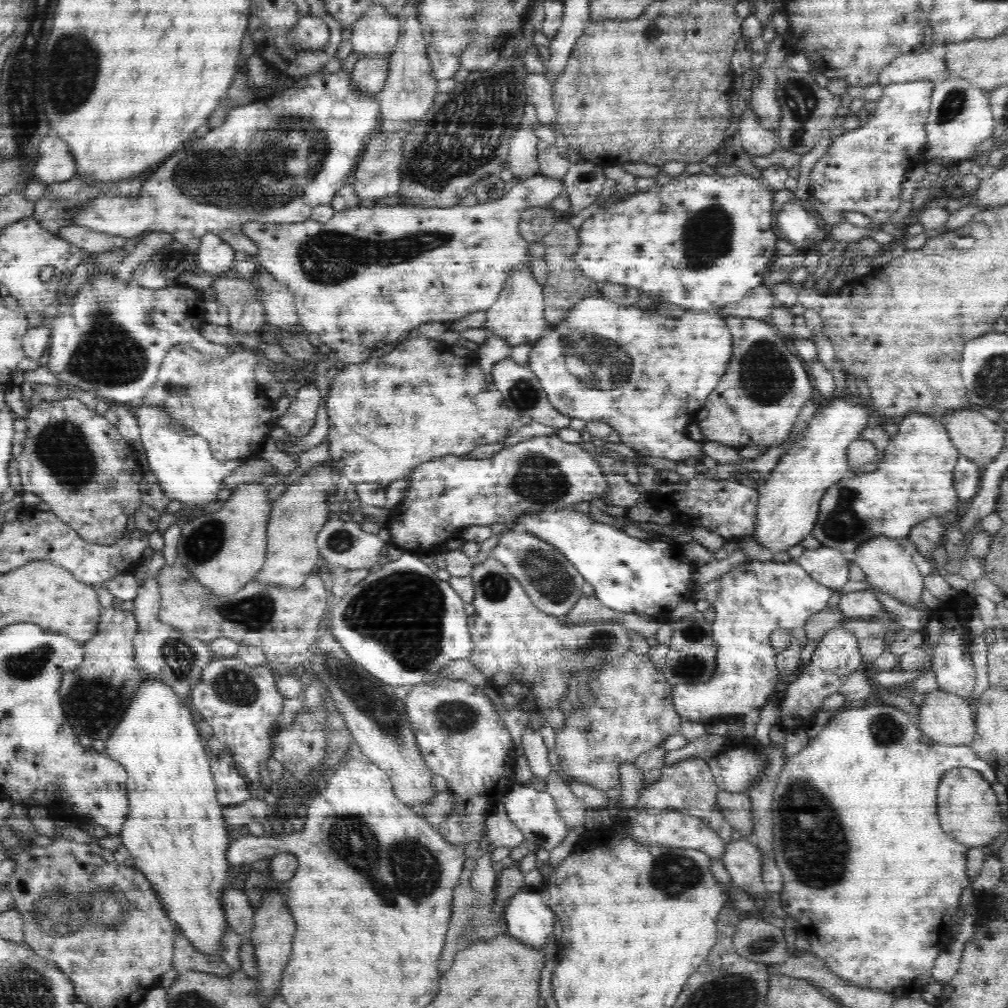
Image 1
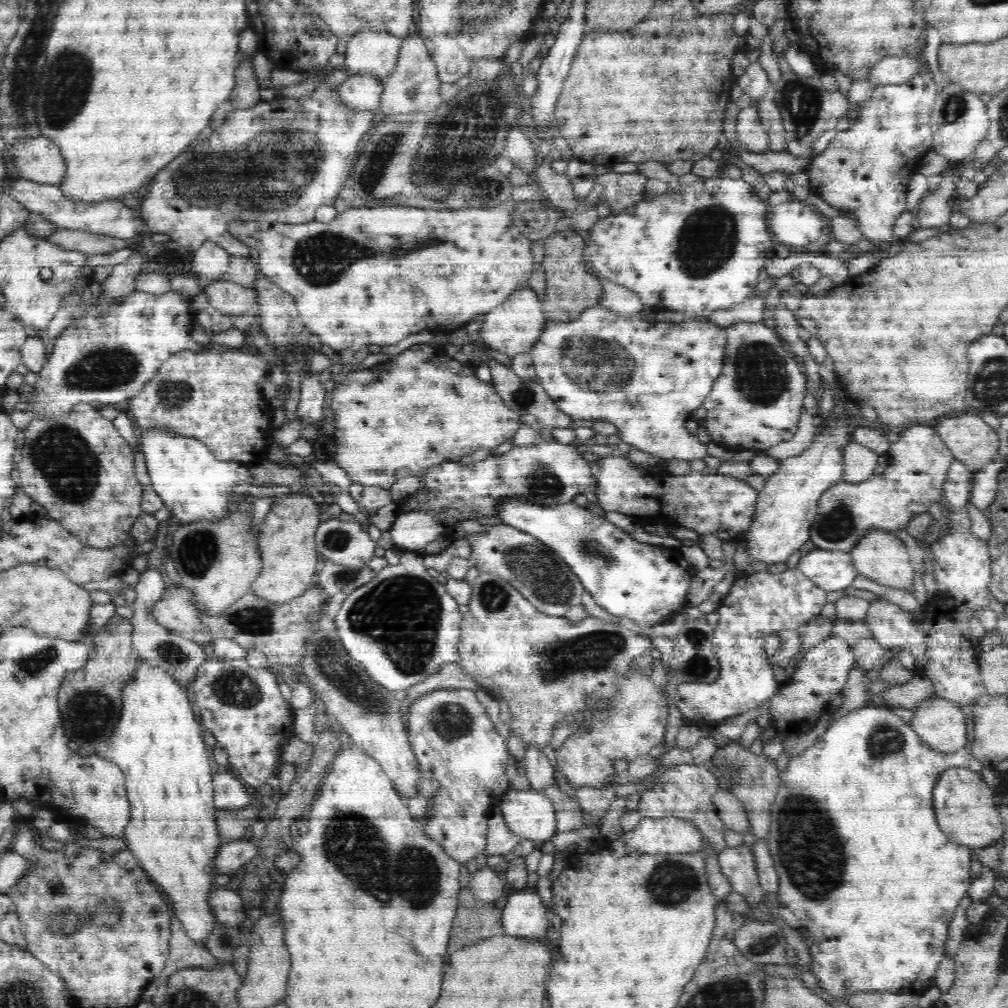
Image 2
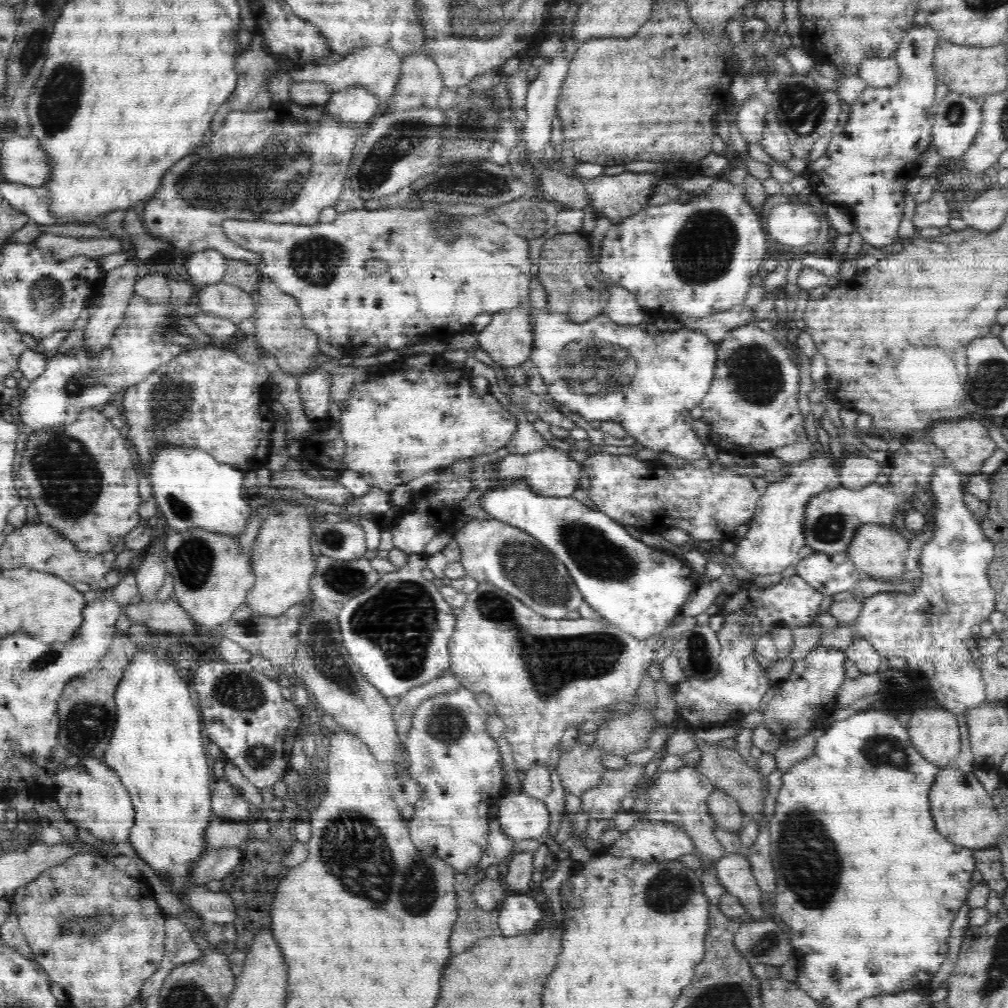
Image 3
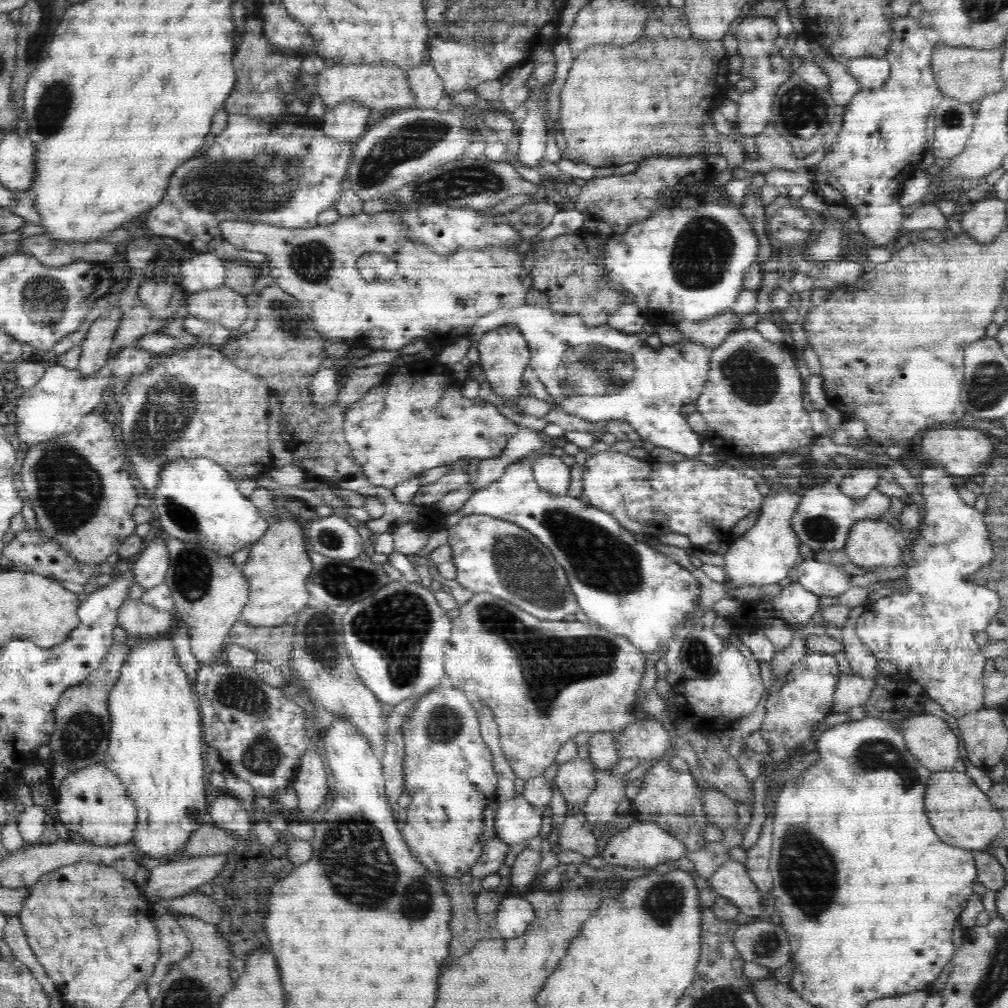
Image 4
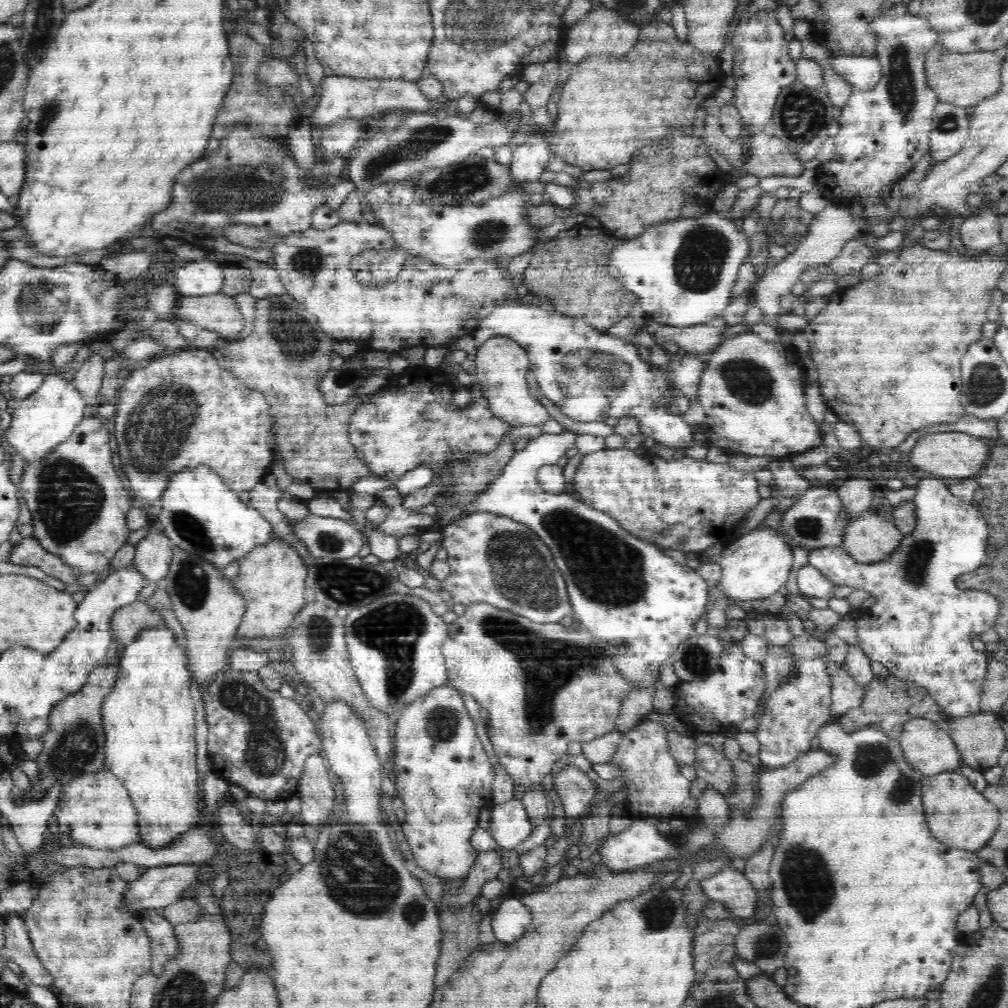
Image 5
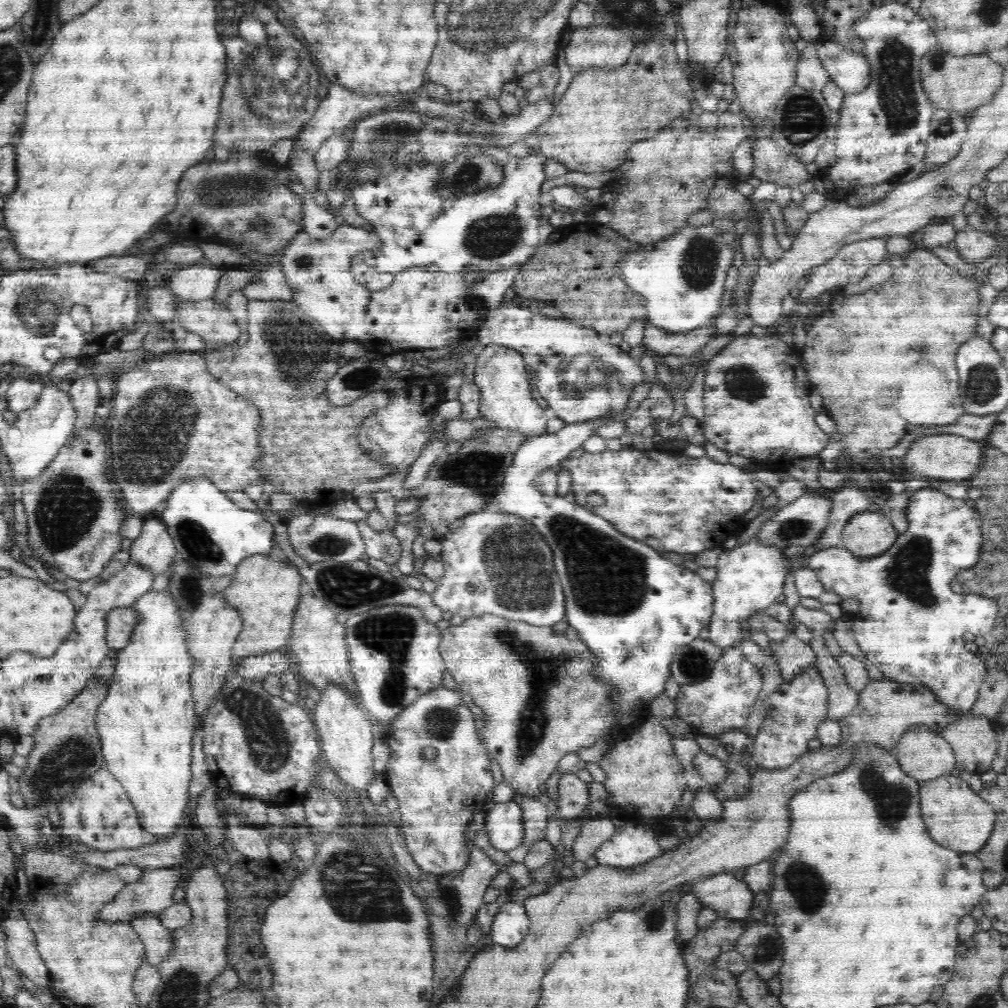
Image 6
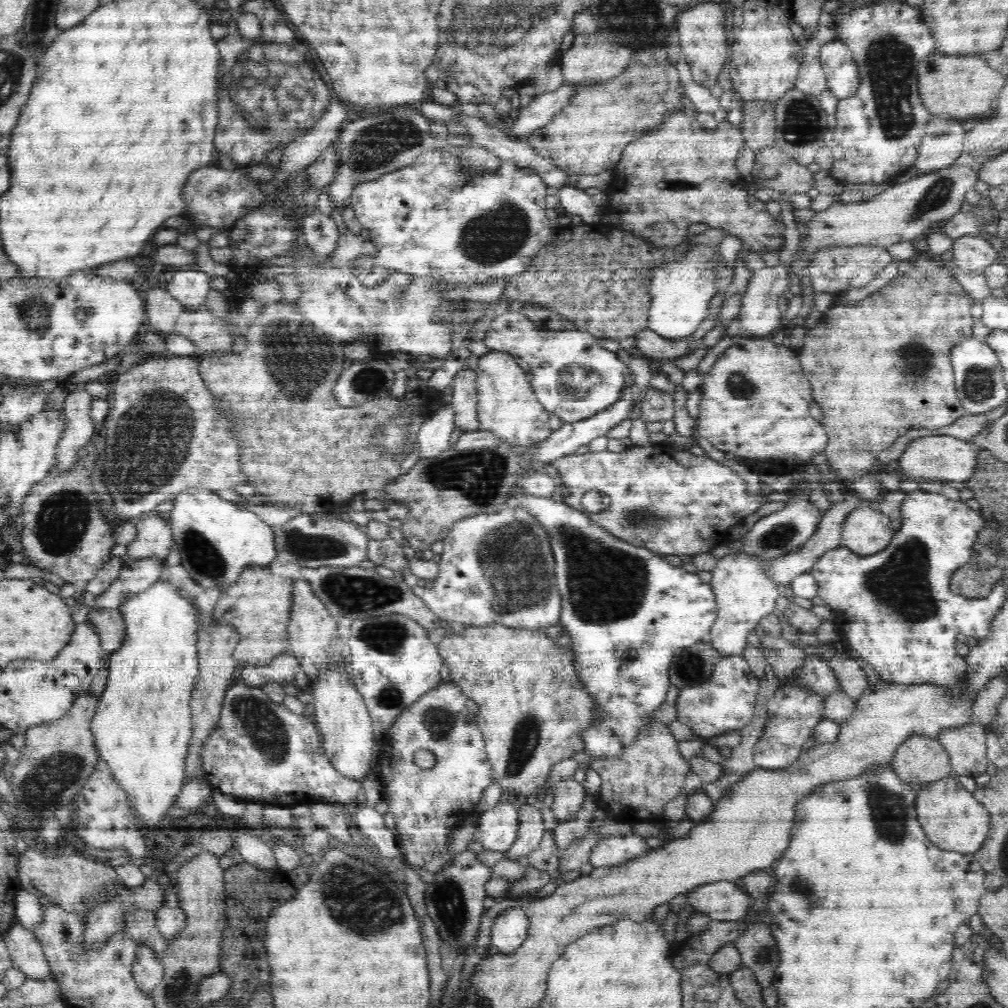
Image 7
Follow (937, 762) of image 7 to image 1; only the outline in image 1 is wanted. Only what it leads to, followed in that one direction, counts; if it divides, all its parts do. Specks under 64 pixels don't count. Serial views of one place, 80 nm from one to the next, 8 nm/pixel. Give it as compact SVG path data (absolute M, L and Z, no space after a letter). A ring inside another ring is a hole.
M940 689L925 694L918 701L920 714L914 719L918 728L938 744L969 745L976 734L975 708L966 698L948 694Z

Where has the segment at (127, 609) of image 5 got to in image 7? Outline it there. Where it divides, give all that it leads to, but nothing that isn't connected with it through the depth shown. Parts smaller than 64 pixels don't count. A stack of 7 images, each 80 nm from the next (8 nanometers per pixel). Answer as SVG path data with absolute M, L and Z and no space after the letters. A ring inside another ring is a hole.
M96 609L87 614L87 620L98 633L102 649L107 654L118 651L124 642L125 622L117 609Z

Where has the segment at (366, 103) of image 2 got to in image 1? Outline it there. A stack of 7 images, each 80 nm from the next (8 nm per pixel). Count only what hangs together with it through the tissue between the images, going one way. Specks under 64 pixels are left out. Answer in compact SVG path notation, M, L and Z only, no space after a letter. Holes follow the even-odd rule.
M362 56L362 58L358 58L351 72L351 86L364 94L378 95L384 88L389 62L390 56L380 56L380 58Z

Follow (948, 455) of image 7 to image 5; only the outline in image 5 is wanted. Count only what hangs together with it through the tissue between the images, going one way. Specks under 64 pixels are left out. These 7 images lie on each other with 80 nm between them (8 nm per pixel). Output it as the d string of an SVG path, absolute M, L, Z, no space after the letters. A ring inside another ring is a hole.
M936 432L921 436L914 448L905 457L905 462L912 468L924 470L927 474L944 478L949 482L971 478L980 472L989 456L992 442L966 432Z

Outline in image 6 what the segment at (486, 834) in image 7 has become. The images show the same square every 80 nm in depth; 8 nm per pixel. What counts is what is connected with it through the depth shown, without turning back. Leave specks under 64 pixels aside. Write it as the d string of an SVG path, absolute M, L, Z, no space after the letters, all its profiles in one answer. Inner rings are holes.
M513 800L496 803L487 811L483 832L496 850L507 852L518 848L524 836L521 805Z

